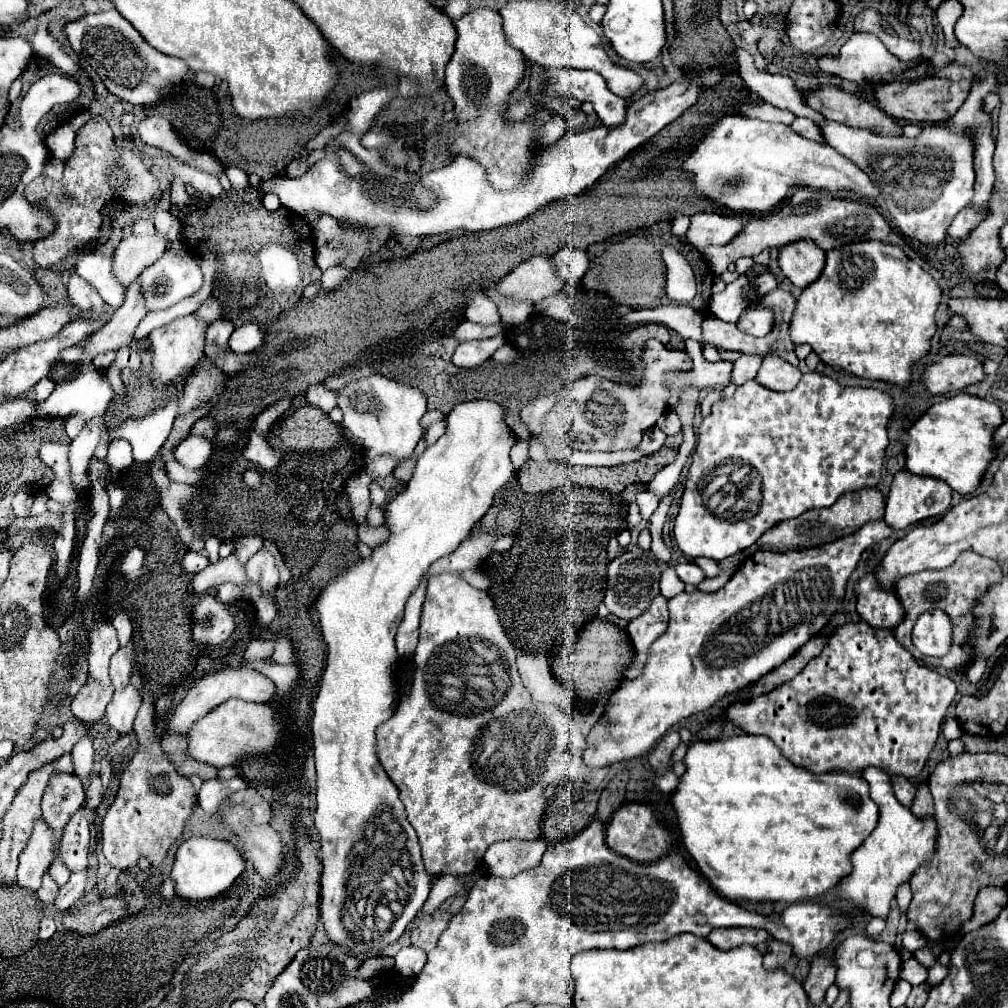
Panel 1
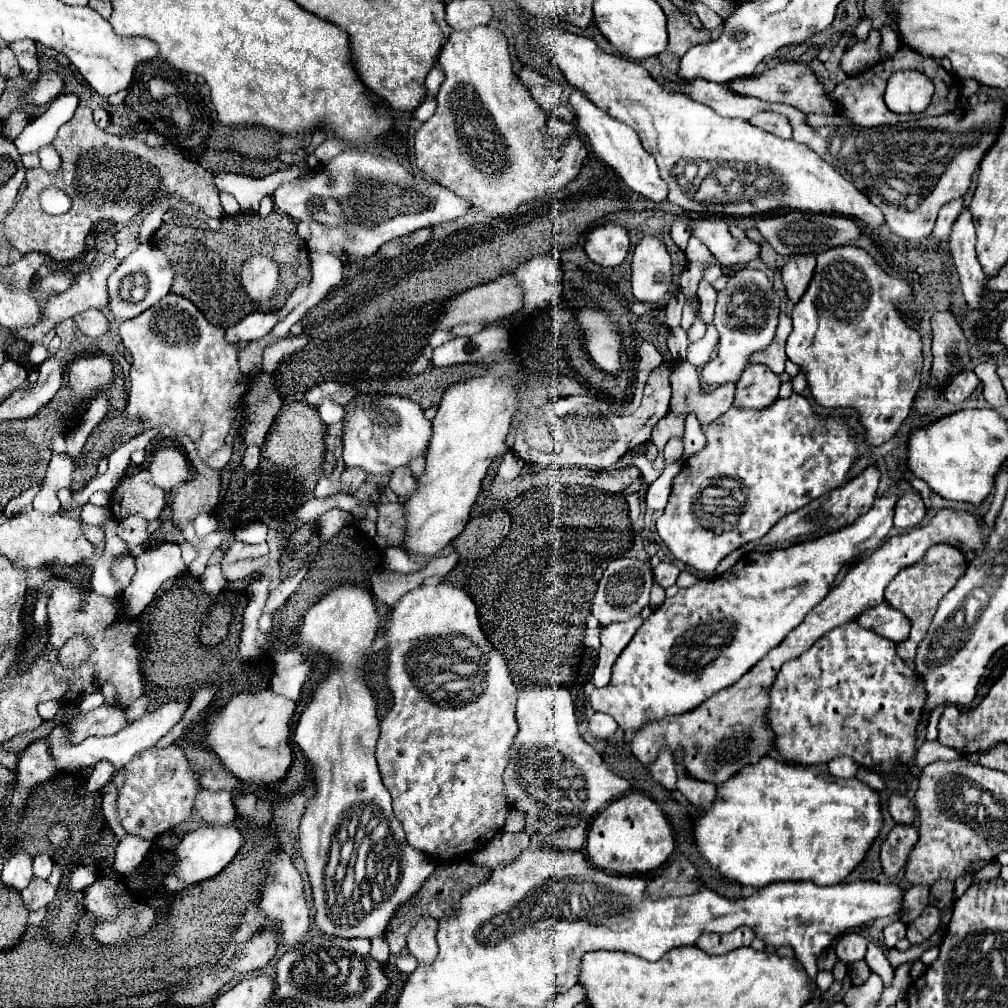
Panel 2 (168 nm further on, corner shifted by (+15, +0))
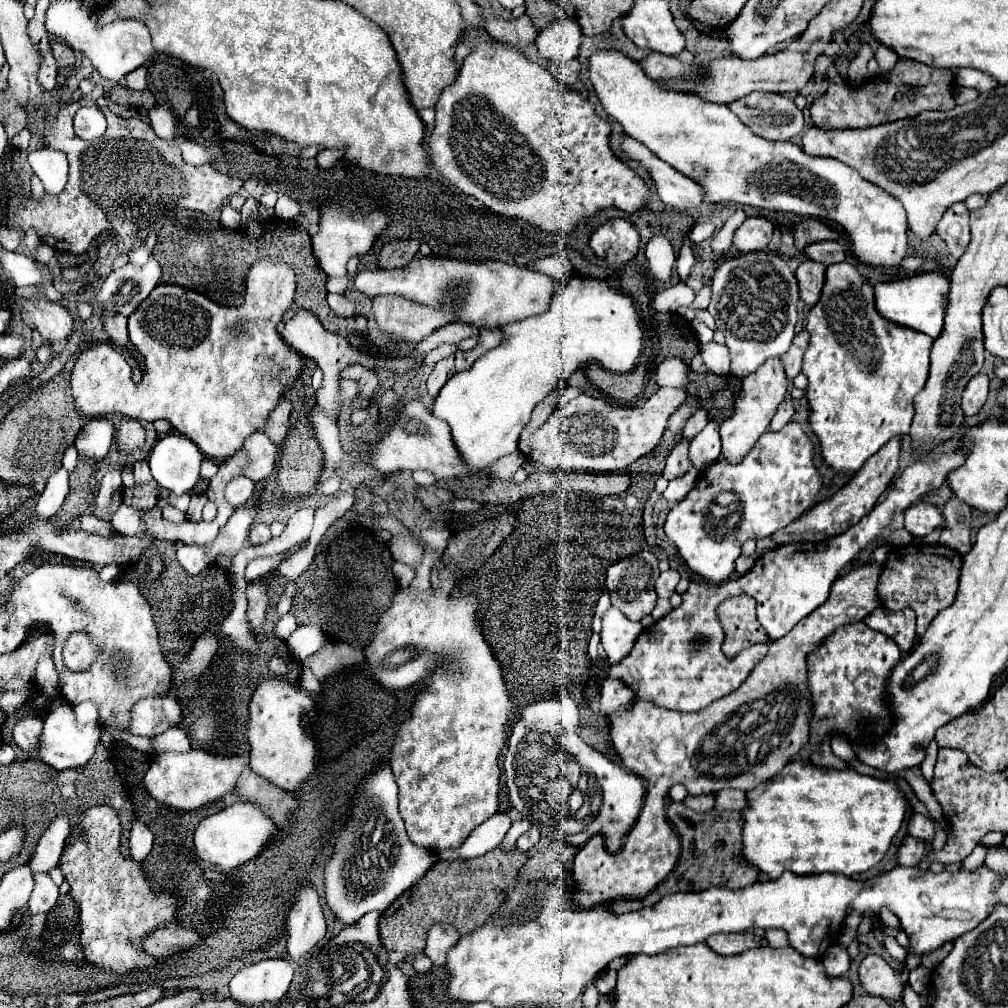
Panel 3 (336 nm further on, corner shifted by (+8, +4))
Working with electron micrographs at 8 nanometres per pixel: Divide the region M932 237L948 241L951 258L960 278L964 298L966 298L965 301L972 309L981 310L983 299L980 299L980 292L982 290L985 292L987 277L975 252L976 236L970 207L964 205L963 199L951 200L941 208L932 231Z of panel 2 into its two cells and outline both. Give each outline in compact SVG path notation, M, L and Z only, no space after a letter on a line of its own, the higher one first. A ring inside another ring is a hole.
M963 199L951 200L941 208L932 231L932 237L947 240L951 234L951 229L956 218L961 214L964 207Z
M964 206L954 221L947 241L965 301L972 309L981 310L983 299L980 299L980 292L985 292L987 277L975 252L975 227L969 206Z

